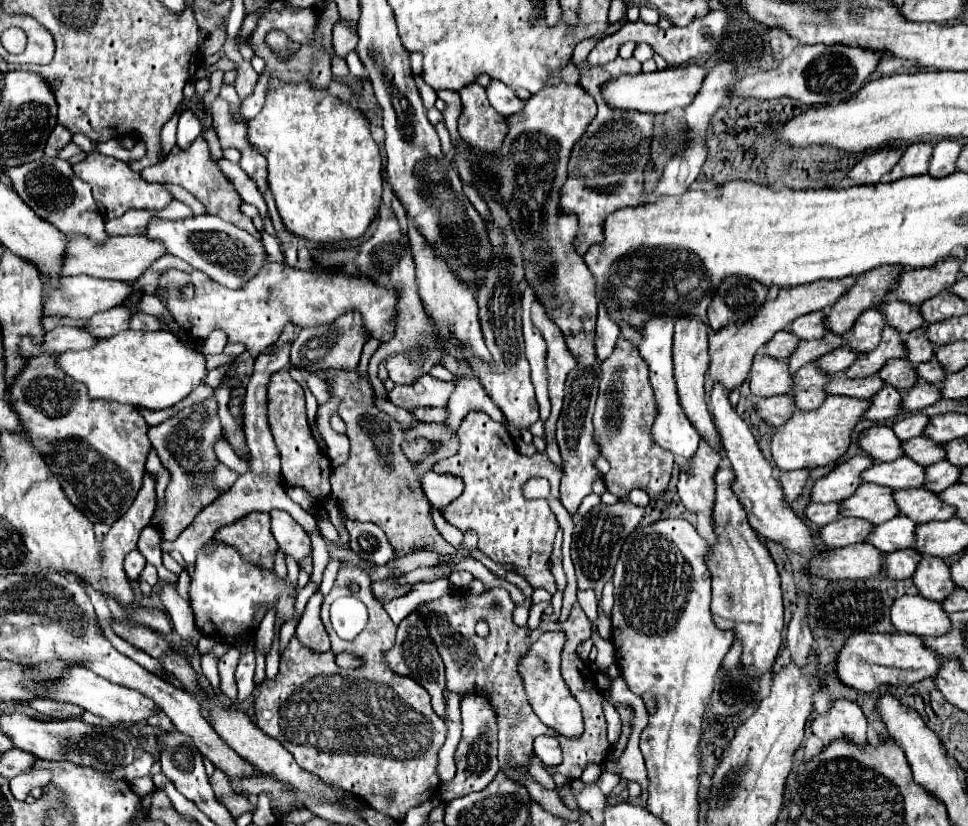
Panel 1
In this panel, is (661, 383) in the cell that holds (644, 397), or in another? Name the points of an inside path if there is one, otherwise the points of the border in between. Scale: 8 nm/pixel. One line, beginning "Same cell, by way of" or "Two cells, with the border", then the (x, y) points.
Two cells, with the border (639, 351), (640, 357), (647, 363), (650, 385), (654, 390), (655, 402), (657, 403), (657, 415), (651, 428), (651, 436)

